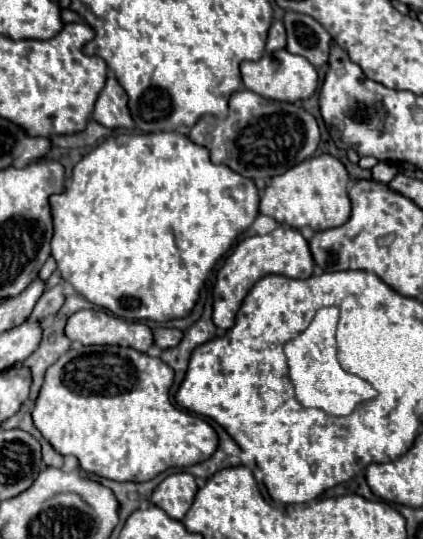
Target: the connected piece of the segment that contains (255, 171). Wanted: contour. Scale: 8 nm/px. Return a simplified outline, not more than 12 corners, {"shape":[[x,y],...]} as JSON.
{"shape":[[253,91],[189,133],[213,163],[275,177],[319,145],[311,113]]}

